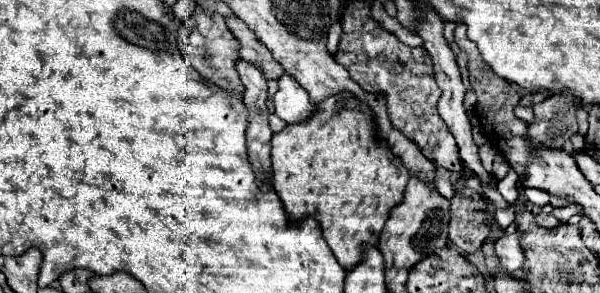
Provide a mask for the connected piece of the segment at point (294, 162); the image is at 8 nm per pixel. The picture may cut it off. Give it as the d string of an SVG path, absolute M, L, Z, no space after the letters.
M333 95L317 105L317 113L309 121L287 125L281 133L273 135L271 145L271 183L283 201L291 223L299 223L305 217L317 219L323 229L323 237L335 253L339 265L345 271L353 269L363 259L363 245L377 247L383 225L389 219L391 209L403 199L403 191L409 181L407 169L401 167L399 159L391 155L383 141L375 139L375 123L369 107L357 103L351 99L351 95Z

